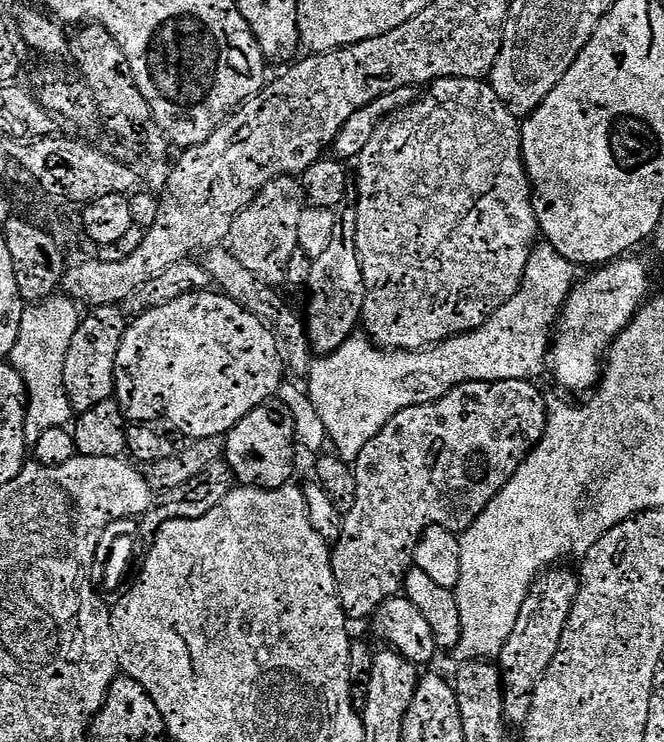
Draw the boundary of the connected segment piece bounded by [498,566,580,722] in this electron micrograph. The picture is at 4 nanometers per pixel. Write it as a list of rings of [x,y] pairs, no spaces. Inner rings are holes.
[[[556,566],[541,572],[530,586],[529,594],[522,605],[515,623],[514,632],[506,642],[498,657],[498,667],[503,677],[504,715],[507,721],[527,721],[532,705],[532,695],[550,662],[554,662],[554,654],[558,654],[558,646],[562,642],[562,630],[566,630],[566,622],[570,618],[570,610],[580,592],[580,578],[575,571],[567,572],[564,566]]]

